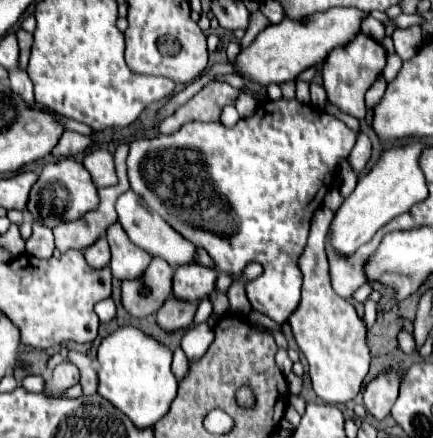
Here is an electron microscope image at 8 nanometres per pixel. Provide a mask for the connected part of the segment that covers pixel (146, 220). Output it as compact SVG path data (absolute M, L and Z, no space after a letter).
M127 190L123 196L117 198L117 206L115 206L117 214L119 214L119 222L123 226L123 230L129 234L129 238L143 248L145 252L149 252L151 256L159 256L163 260L167 260L169 264L173 264L175 268L181 264L189 264L195 262L195 246L189 244L189 240L185 240L177 230L169 228L169 224L165 224L165 220L161 220L161 216L157 216L155 212L151 212L145 206L145 200L141 196L137 196L133 190Z

